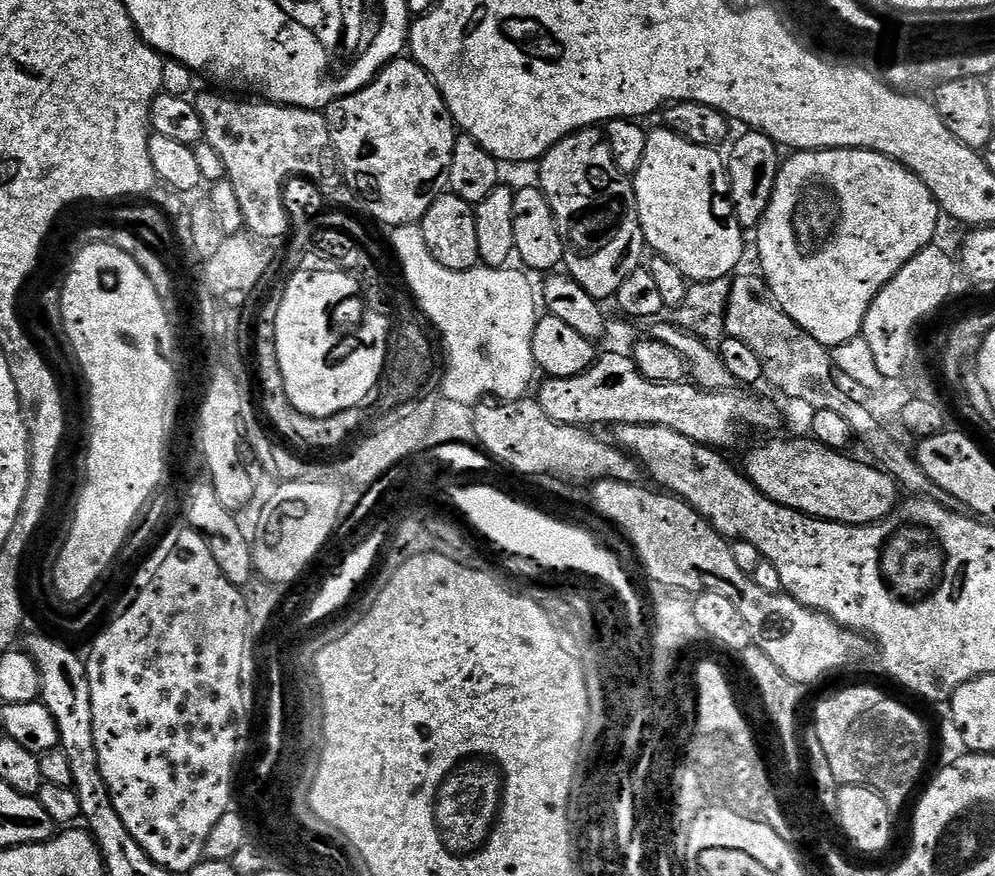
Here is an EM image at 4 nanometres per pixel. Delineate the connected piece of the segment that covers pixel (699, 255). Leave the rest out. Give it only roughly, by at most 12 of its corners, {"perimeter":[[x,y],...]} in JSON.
{"perimeter":[[669,128],[631,177],[645,245],[690,282],[746,243],[726,160]]}

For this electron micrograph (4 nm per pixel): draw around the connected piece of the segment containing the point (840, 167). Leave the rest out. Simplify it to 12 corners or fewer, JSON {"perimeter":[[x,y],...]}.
{"perimeter":[[796,150],[755,229],[772,299],[831,350],[935,241],[909,168]]}

